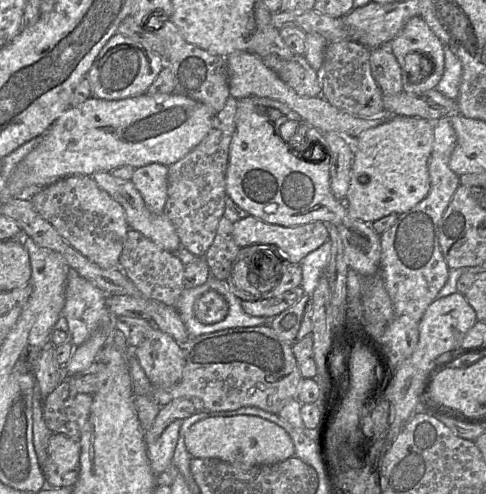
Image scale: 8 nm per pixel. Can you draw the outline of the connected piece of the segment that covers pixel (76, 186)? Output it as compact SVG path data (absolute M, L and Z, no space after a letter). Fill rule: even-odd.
M72 175L58 180L41 189L30 200L35 210L81 255L103 269L119 268L119 258L130 227L123 207L106 191L101 189L91 176Z

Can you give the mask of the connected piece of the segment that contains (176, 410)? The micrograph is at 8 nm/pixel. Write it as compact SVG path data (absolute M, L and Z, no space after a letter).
M177 398L160 408L152 427L145 433L147 447L152 445L173 421L184 420L197 413L194 403L188 398Z

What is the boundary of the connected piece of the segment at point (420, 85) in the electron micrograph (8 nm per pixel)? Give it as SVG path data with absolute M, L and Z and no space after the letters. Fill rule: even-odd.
M420 16L410 18L387 47L401 69L403 91L421 93L437 86L444 72L444 46ZM410 52L420 53L433 63L431 74L416 82L410 80L406 68L405 57Z

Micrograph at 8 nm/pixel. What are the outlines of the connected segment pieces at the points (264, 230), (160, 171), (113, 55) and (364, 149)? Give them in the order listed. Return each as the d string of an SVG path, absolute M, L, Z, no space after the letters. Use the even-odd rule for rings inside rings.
M251 215L233 223L233 238L240 247L248 247L253 244L275 245L291 264L299 264L310 252L319 248L329 240L329 234L325 223L316 221L303 225L284 227L276 224L266 223Z
M151 163L136 168L131 181L143 197L147 208L154 214L164 214L168 167L160 163Z
M115 33L100 50L86 78L92 97L104 100L121 100L143 95L165 66L165 59L145 49L139 42Z
M391 116L386 122L363 131L352 140L353 159L345 197L349 215L366 223L373 223L390 214L406 212L423 200L430 188L428 160L433 146L433 133L432 121L420 117Z

